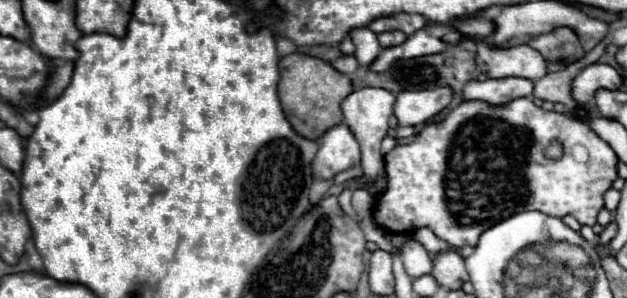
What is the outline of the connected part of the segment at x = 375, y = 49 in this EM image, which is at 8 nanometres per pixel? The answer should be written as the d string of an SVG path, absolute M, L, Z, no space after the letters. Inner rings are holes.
M359 28L359 30L351 30L349 34L353 38L353 44L357 48L355 58L361 66L369 66L379 54L381 54L381 46L377 42L377 36L369 30L369 28Z

